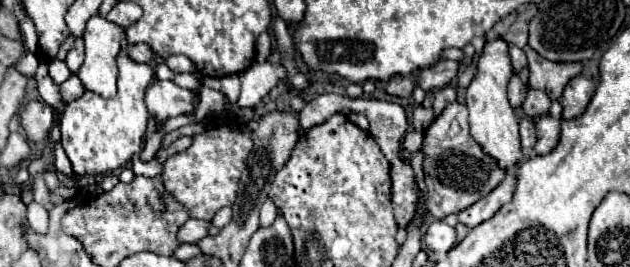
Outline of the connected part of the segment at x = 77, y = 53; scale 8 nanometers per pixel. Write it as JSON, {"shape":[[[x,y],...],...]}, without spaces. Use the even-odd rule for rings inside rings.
{"shape":[[[77,37],[77,39],[75,39],[75,47],[69,51],[69,55],[67,55],[65,63],[67,63],[67,67],[69,67],[73,73],[77,73],[77,71],[79,71],[79,67],[81,67],[81,63],[83,63],[83,59],[85,59],[85,45],[83,45],[83,37]]]}

